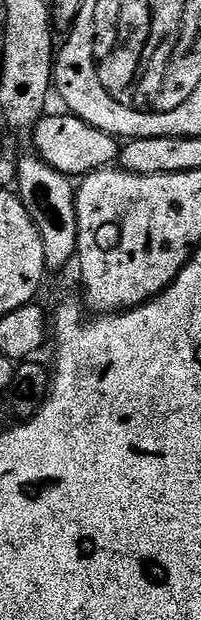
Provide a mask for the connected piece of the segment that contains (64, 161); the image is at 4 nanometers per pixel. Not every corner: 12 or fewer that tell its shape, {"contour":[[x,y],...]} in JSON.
{"contour":[[78,115],[41,120],[32,150],[70,177],[112,168],[115,135]]}

